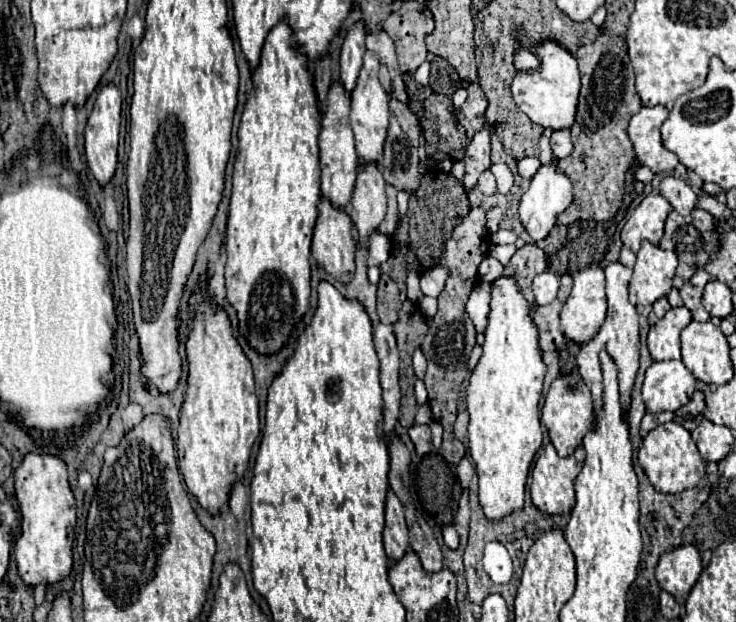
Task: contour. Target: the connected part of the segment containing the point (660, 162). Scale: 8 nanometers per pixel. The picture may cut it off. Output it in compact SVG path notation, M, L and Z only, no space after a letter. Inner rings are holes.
M662 105L642 107L630 119L630 141L634 145L640 165L650 167L654 173L670 173L678 165L678 157L664 149L660 139L660 127L668 117L668 109Z

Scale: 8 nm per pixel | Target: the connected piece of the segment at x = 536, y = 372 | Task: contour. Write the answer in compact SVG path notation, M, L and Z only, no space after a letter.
M500 275L492 283L482 357L474 367L466 389L466 405L470 413L470 455L478 469L480 505L488 519L502 519L524 505L530 463L543 440L538 405L544 373L546 365L538 347L538 331L532 321L528 301L524 299L514 275Z

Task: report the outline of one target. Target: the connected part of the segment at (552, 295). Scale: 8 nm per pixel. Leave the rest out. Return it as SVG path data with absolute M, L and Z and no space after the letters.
M552 271L536 275L536 279L532 283L532 291L536 297L536 305L552 303L558 295L558 275Z

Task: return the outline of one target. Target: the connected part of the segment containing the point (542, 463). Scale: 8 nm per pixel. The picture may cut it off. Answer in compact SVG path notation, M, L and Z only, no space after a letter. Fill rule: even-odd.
M546 445L532 469L530 495L538 511L546 515L566 515L574 507L574 479L582 463L570 457L558 457L554 445Z

